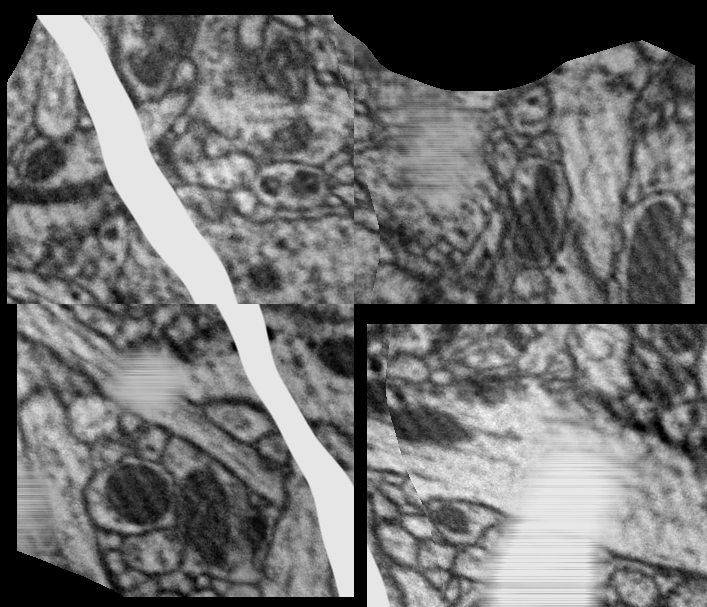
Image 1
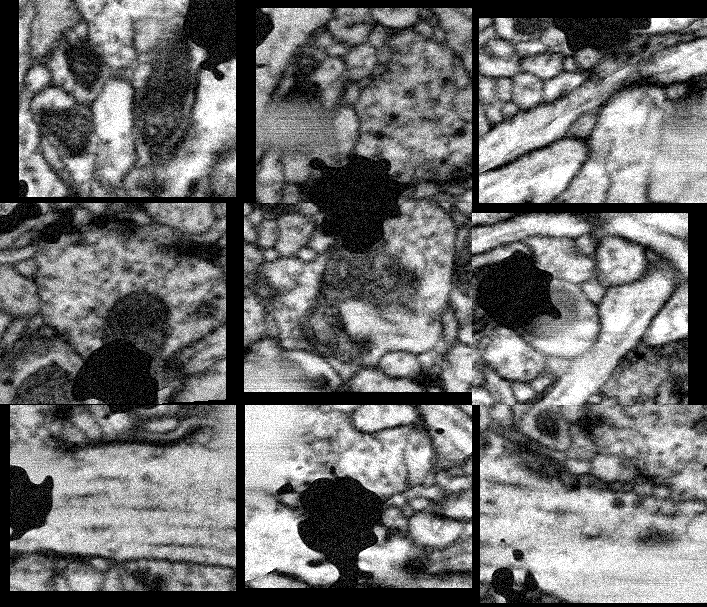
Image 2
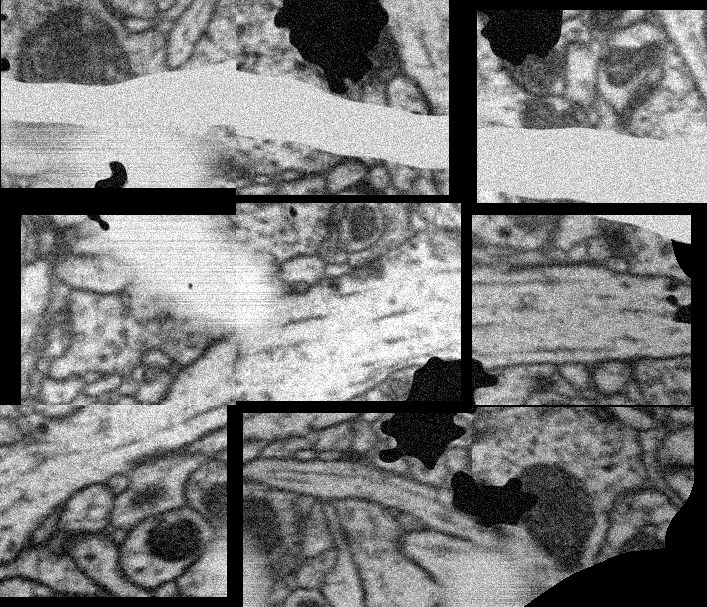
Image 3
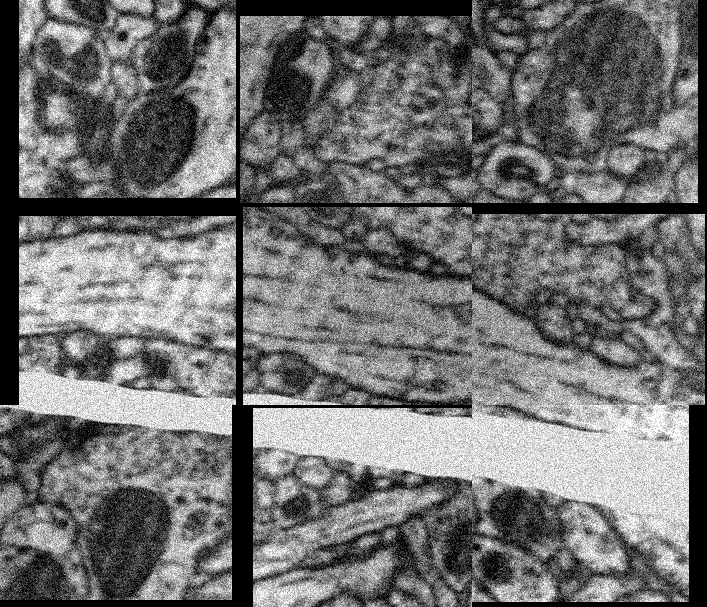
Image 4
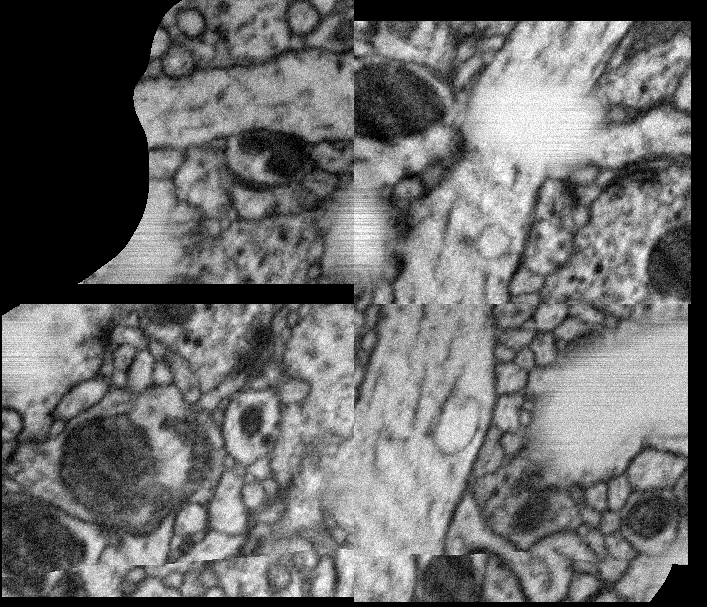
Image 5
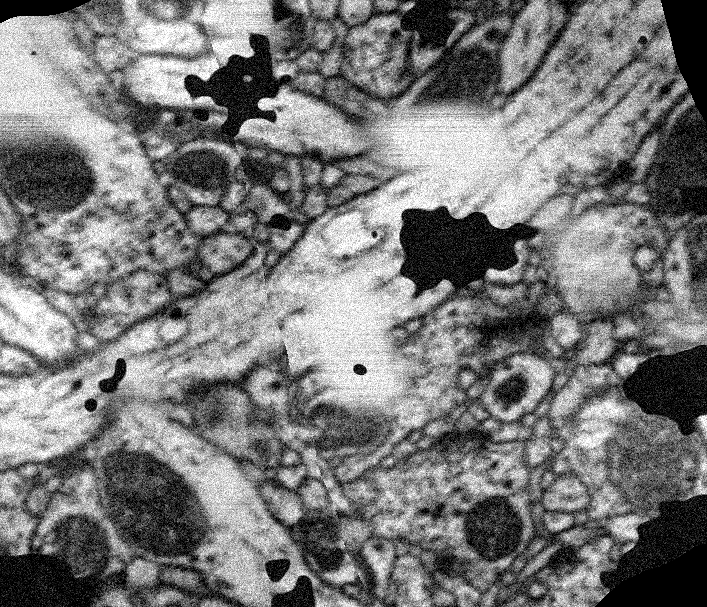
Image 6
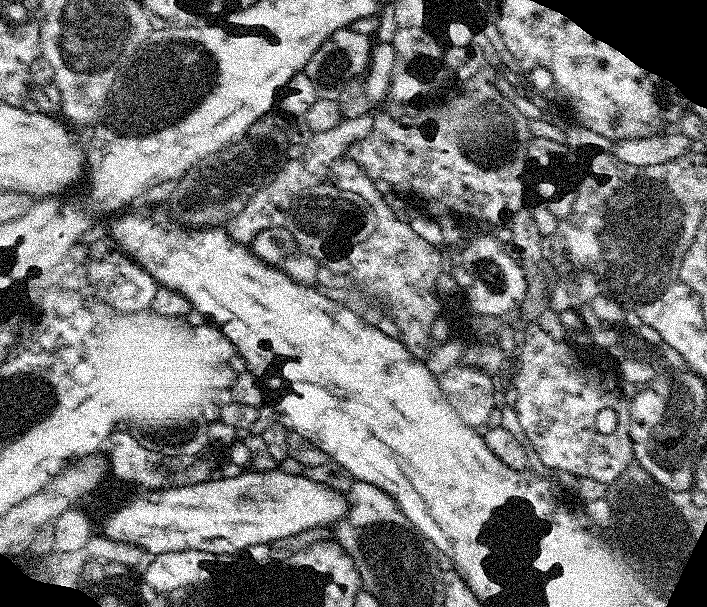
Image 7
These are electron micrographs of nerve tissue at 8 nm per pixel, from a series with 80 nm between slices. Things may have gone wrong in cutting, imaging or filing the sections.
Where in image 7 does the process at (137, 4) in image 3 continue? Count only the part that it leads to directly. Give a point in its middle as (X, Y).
(662, 149)

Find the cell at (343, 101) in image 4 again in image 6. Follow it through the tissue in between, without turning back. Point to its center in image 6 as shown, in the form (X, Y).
(378, 554)

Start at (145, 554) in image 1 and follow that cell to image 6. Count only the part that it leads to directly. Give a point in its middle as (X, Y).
(374, 61)

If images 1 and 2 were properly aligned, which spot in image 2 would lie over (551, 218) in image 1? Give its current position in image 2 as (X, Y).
(289, 103)

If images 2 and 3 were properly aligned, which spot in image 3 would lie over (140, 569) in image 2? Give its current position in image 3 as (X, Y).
(550, 376)

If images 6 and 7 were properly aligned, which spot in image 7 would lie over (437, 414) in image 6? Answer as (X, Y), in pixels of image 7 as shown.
(419, 242)

